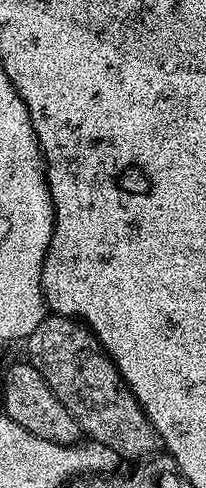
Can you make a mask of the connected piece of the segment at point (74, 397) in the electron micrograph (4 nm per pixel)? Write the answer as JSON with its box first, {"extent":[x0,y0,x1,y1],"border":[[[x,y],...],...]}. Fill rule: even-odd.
{"extent":[26,314,158,461],"border":[[[49,314],[38,325],[38,329],[28,335],[26,346],[27,362],[31,363],[34,369],[38,369],[38,373],[42,373],[46,384],[54,391],[54,396],[62,401],[62,405],[80,426],[81,432],[91,442],[110,445],[110,449],[114,449],[114,453],[124,461],[140,461],[157,450],[155,447],[158,447],[158,436],[154,425],[150,425],[142,405],[134,398],[132,390],[124,384],[124,378],[113,365],[111,357],[105,353],[96,336],[83,323],[67,319],[64,315]]]}

